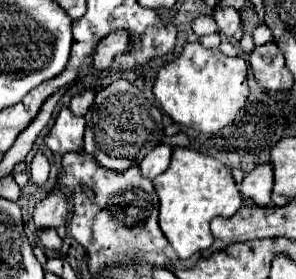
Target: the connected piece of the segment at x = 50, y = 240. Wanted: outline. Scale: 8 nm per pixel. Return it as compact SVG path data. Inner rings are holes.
M50 229L48 233L38 233L38 235L40 235L40 241L42 241L42 245L44 245L46 249L50 249L50 251L60 251L62 239L58 237L56 229Z

